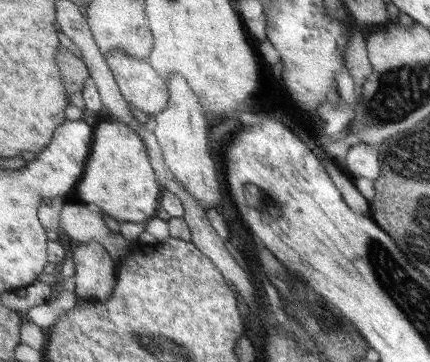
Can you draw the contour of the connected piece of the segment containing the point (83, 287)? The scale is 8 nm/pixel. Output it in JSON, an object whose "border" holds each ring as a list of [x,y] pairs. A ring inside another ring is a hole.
{"border":[[[97,240],[77,246],[73,252],[77,296],[87,300],[109,301],[117,283],[117,270],[106,248]]]}

